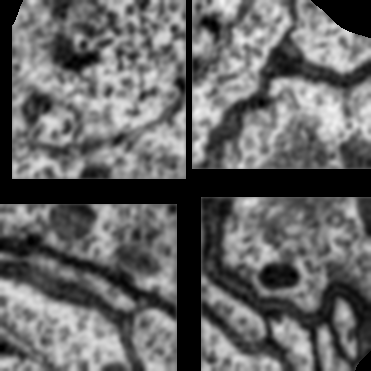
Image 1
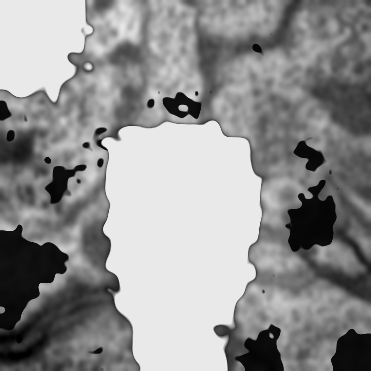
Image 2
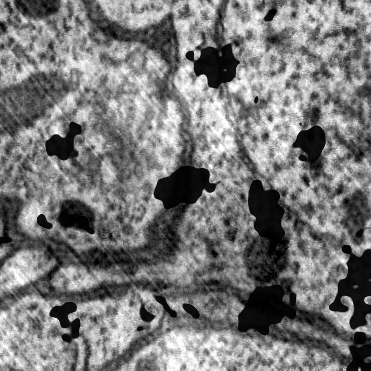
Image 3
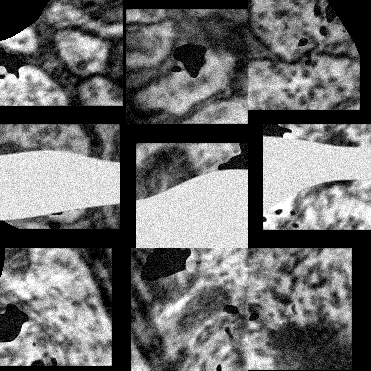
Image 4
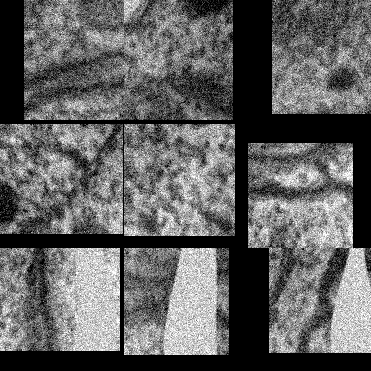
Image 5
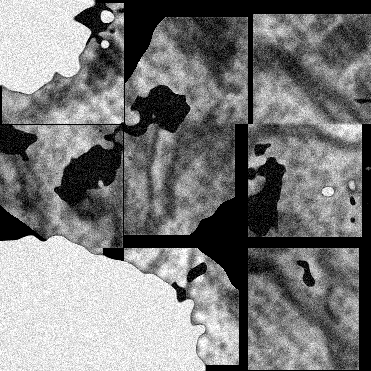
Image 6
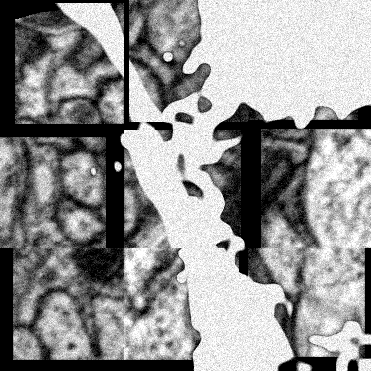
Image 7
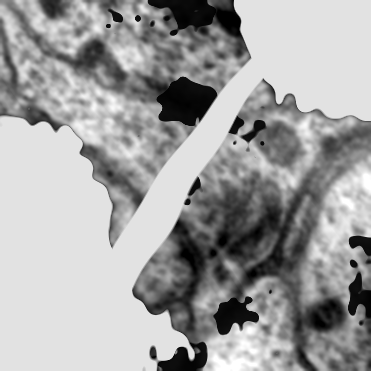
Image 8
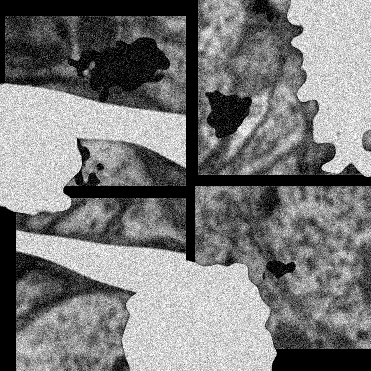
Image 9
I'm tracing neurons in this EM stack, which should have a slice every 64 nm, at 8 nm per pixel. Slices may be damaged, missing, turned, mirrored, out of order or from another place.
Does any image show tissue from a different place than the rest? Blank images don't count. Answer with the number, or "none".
7

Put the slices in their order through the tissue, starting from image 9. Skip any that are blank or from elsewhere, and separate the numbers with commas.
9, 4, 6, 8, 2, 1, 3, 5

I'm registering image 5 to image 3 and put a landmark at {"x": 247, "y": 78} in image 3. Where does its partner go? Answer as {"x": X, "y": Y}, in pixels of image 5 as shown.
{"x": 223, "y": 190}

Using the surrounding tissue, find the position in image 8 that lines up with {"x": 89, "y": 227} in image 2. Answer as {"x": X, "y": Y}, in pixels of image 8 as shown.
{"x": 277, "y": 129}

